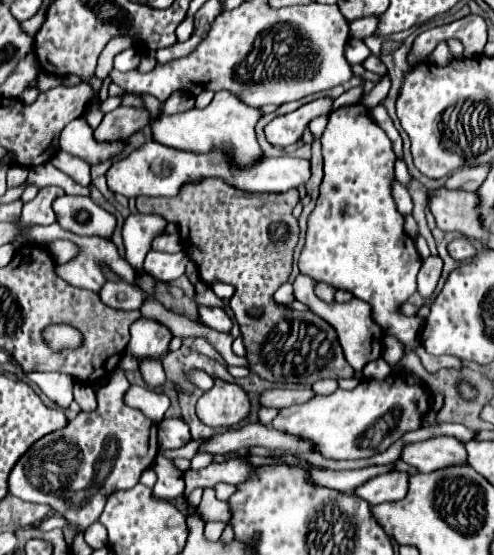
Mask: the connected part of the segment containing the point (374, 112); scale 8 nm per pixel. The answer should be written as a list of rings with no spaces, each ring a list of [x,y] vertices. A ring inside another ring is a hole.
[[[378,104],[376,108],[372,108],[372,110],[370,110],[370,118],[372,118],[372,120],[386,132],[386,136],[390,138],[392,148],[394,148],[394,152],[396,152],[396,158],[402,158],[402,138],[400,138],[398,130],[394,128],[394,124],[392,124],[388,112],[384,110],[384,106]]]

